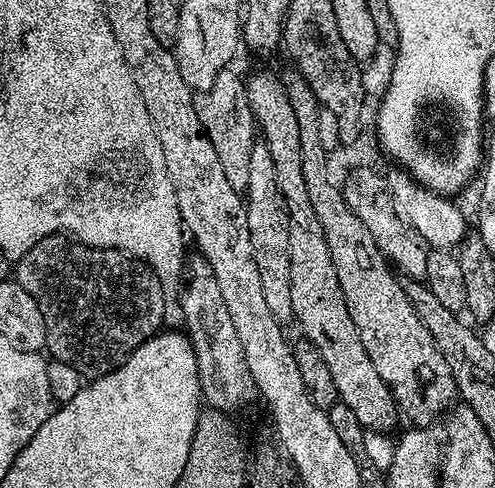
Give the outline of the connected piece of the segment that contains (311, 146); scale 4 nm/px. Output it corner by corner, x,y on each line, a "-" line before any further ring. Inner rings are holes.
290,69
287,75
281,76
281,80
288,101
292,105
292,113
296,113
296,121
300,124
300,157
304,165
304,185
308,185
308,201
312,201
312,209
324,229
324,237
328,241
328,253
332,253
332,265
336,265
336,277
340,277
340,293
344,293
344,305
348,305
348,317
352,317
352,325
356,325
356,333
360,333
360,341
364,341
364,349
368,352
368,357
372,357
376,373
380,373
380,377
394,394
395,404
404,416
405,422
407,419
407,424
427,427
429,423
441,419
451,407
455,406
459,398
452,369
449,368
441,350
437,348
433,334
417,315
404,290
398,286
399,276
392,270
386,256
379,251
372,233
368,233
368,229
364,229
364,221
360,221
360,217
356,217
356,213
348,209
348,201
344,201
339,184
330,180
330,163
326,160
329,159
328,152
324,149
324,145
320,145
316,121
320,110
316,93
312,93
308,81
297,69

